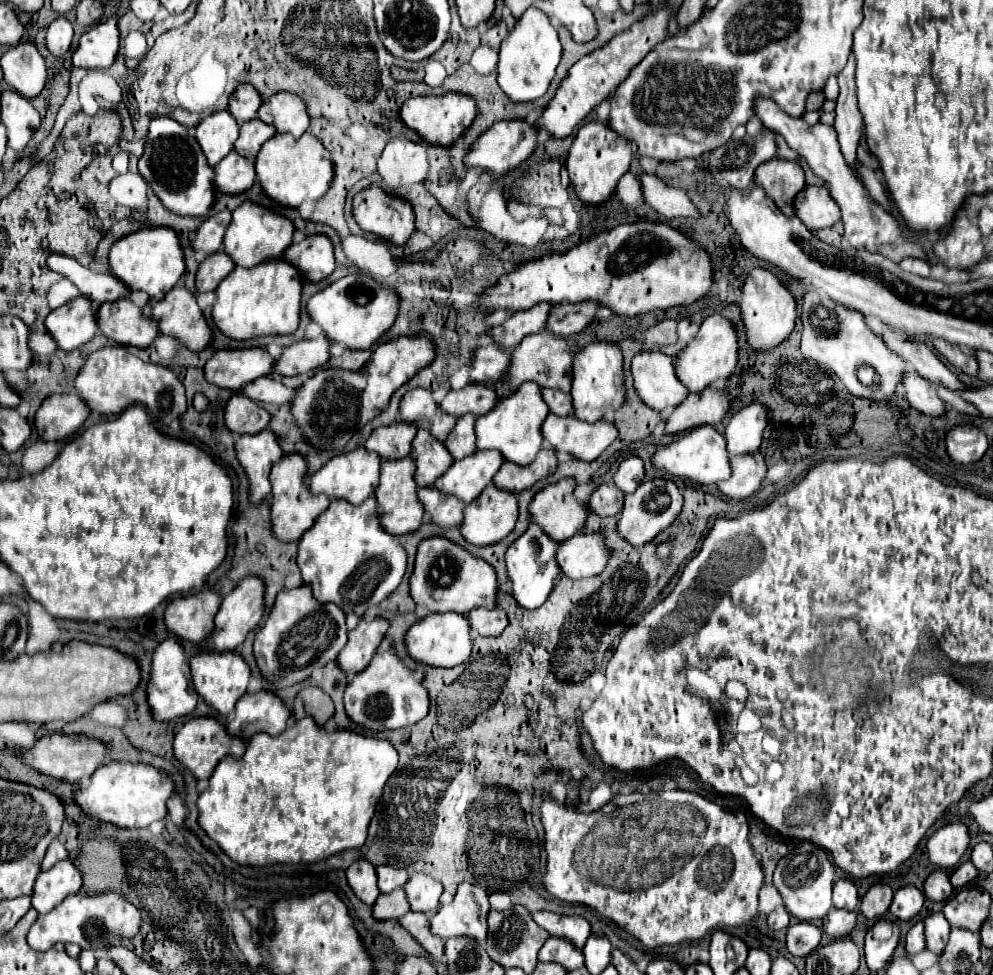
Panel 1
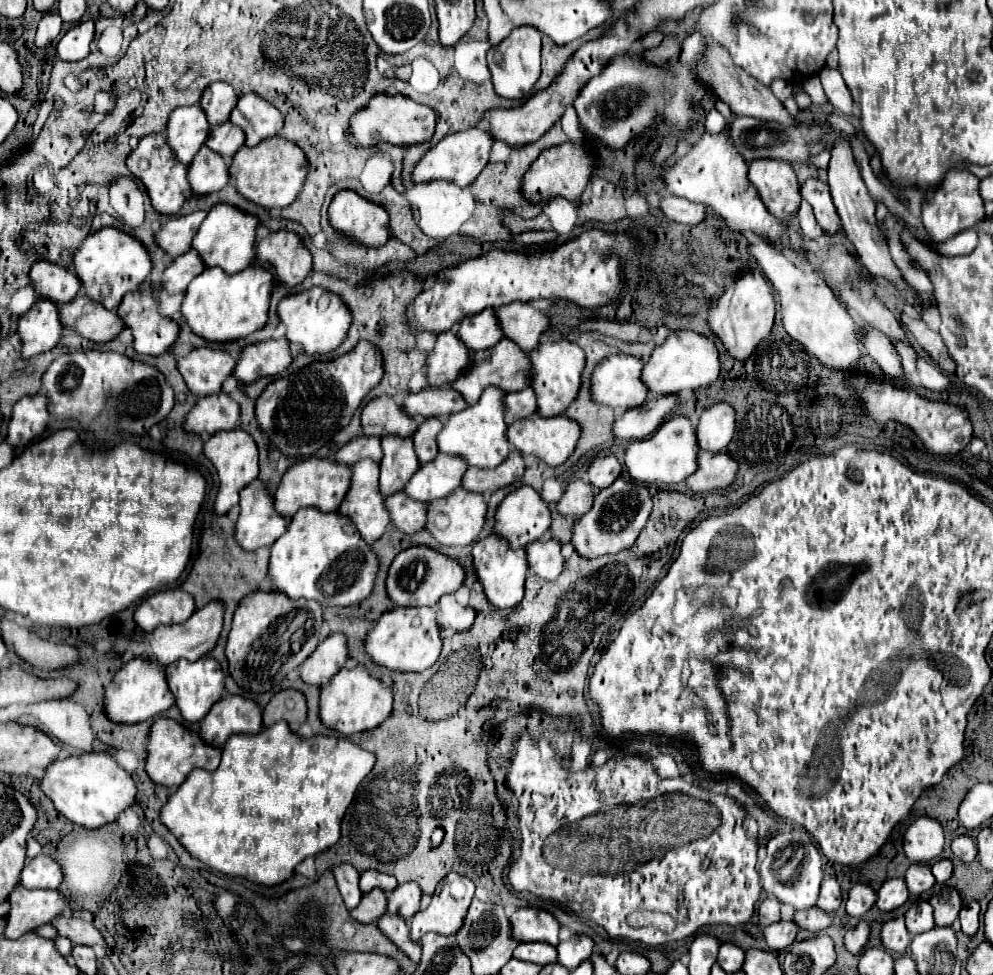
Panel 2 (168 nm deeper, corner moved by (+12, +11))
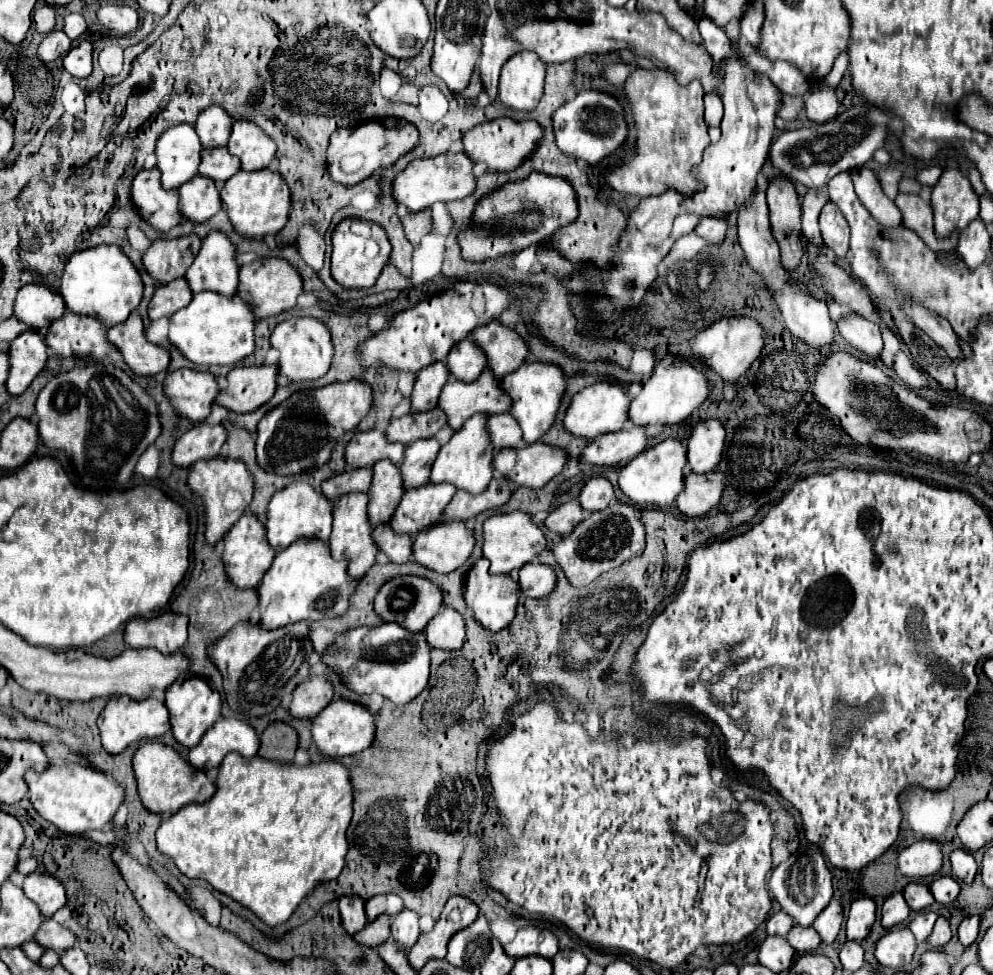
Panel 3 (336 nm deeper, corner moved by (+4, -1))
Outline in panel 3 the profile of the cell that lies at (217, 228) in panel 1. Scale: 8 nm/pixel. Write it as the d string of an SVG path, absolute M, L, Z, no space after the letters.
M185 235L177 239L157 239L143 253L145 271L161 285L171 283L185 275L195 255L199 253L201 239L197 235Z

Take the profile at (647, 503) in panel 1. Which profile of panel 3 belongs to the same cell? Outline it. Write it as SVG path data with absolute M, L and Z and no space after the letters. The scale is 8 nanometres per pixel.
M615 503L605 511L597 511L583 519L571 535L563 537L555 547L553 555L557 565L563 569L567 581L573 587L585 587L593 583L601 573L607 573L621 563L641 555L645 549L645 529L641 527L639 511L625 503Z

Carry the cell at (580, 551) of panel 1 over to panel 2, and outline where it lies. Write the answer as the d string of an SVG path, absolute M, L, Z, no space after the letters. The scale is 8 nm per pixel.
M553 537L537 539L527 545L529 569L543 577L545 581L557 579L565 569L565 557L561 553L561 543Z

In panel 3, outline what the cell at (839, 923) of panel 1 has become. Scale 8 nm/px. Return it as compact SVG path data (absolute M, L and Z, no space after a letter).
M795 925L789 931L787 941L797 953L811 953L821 945L821 939L817 931L813 931L813 927L799 927L799 925Z

